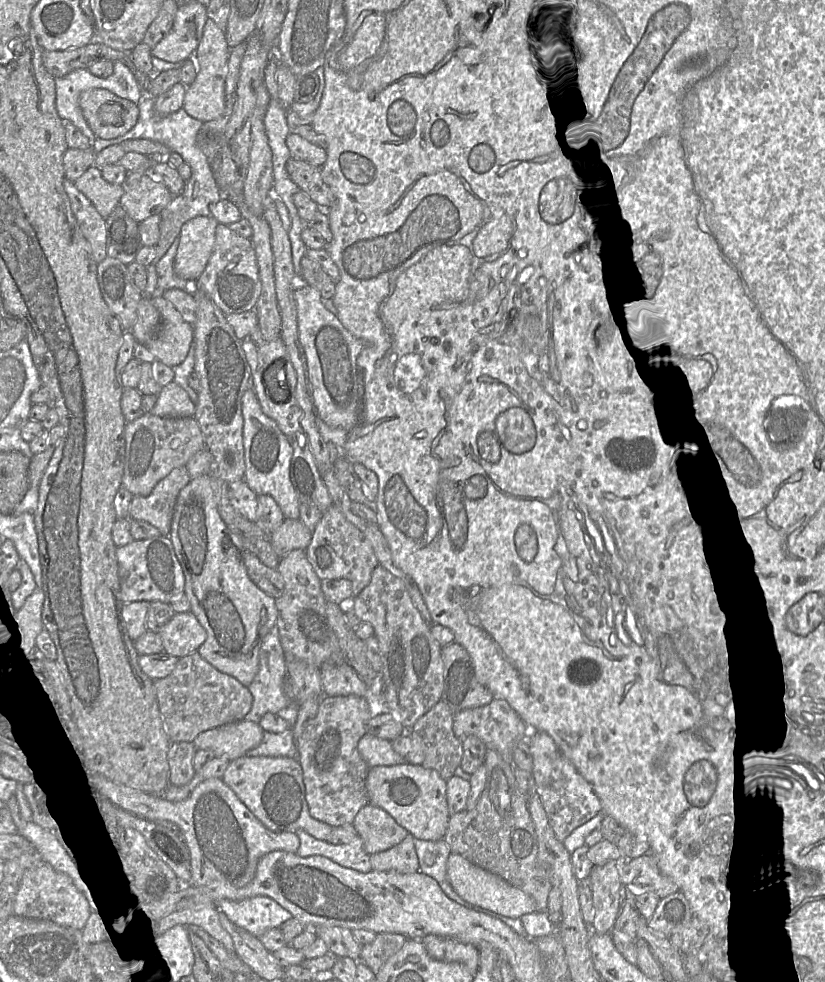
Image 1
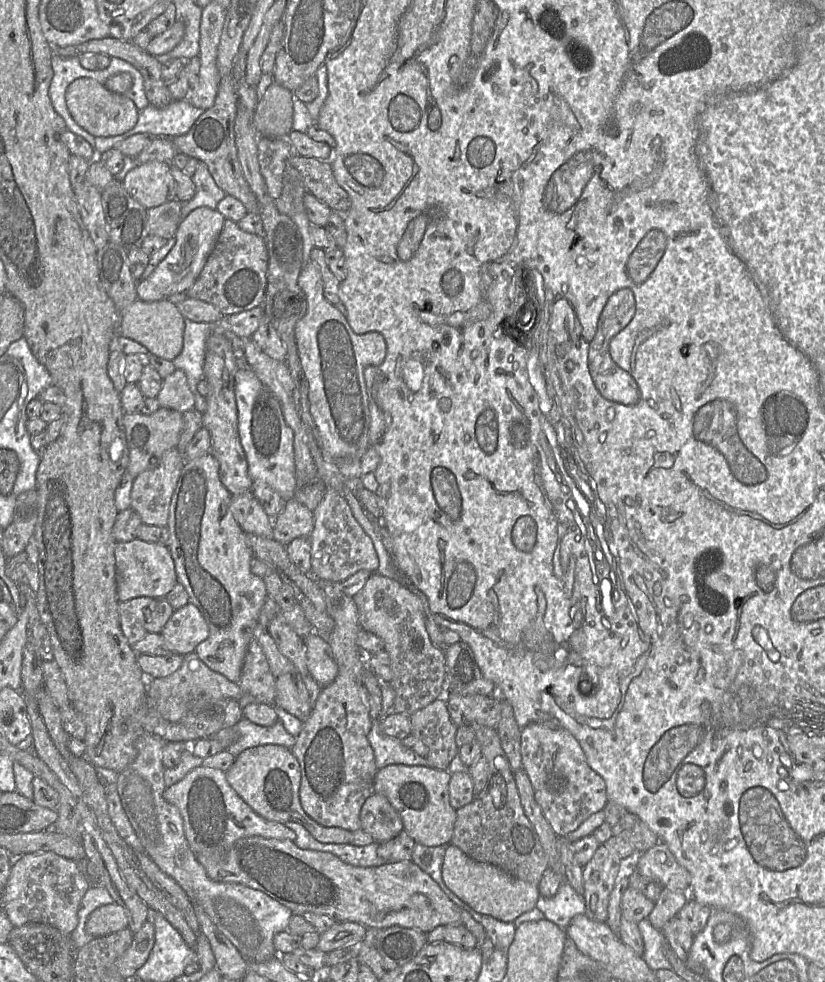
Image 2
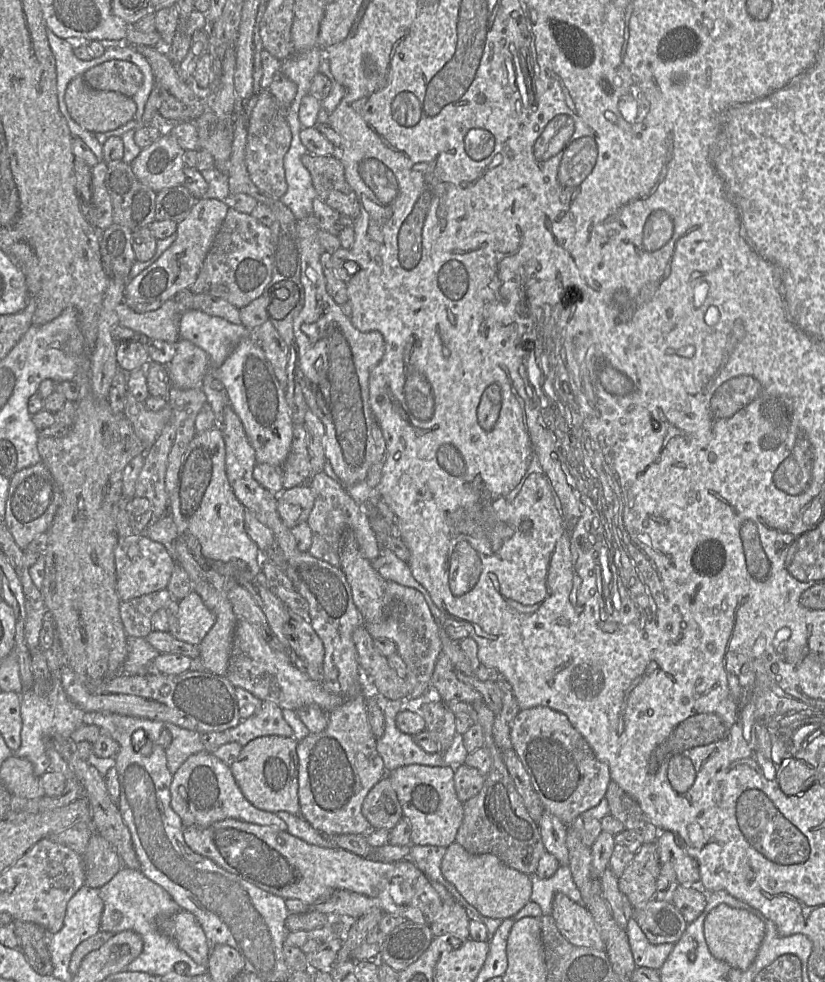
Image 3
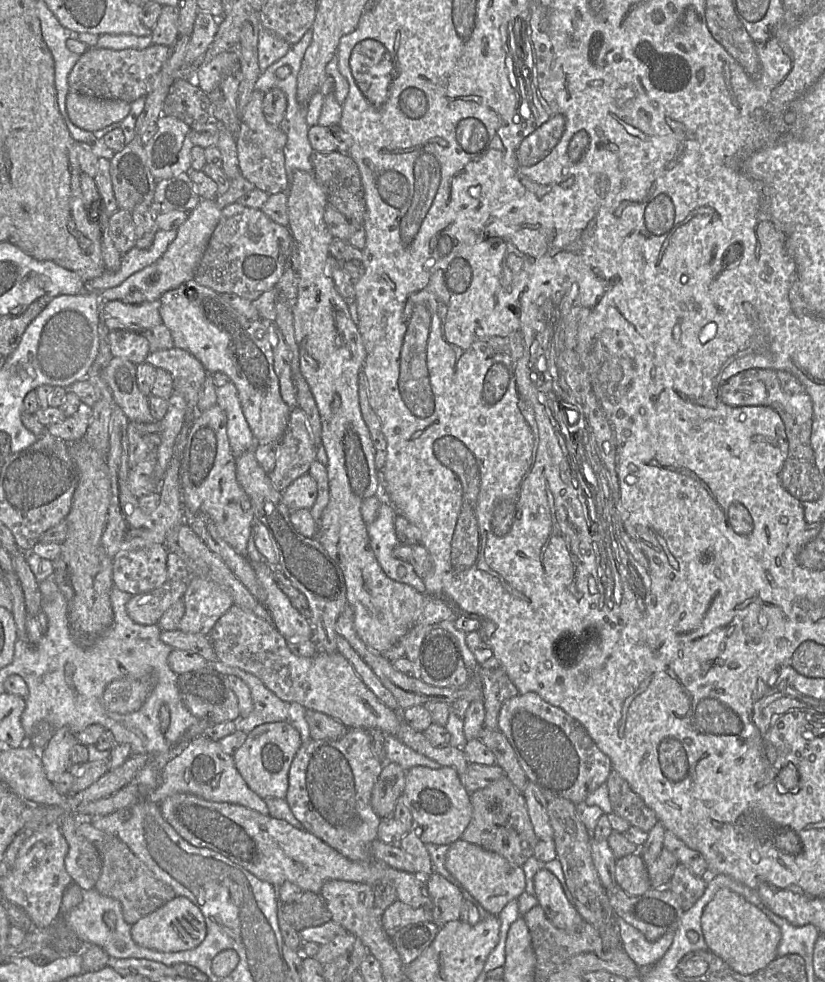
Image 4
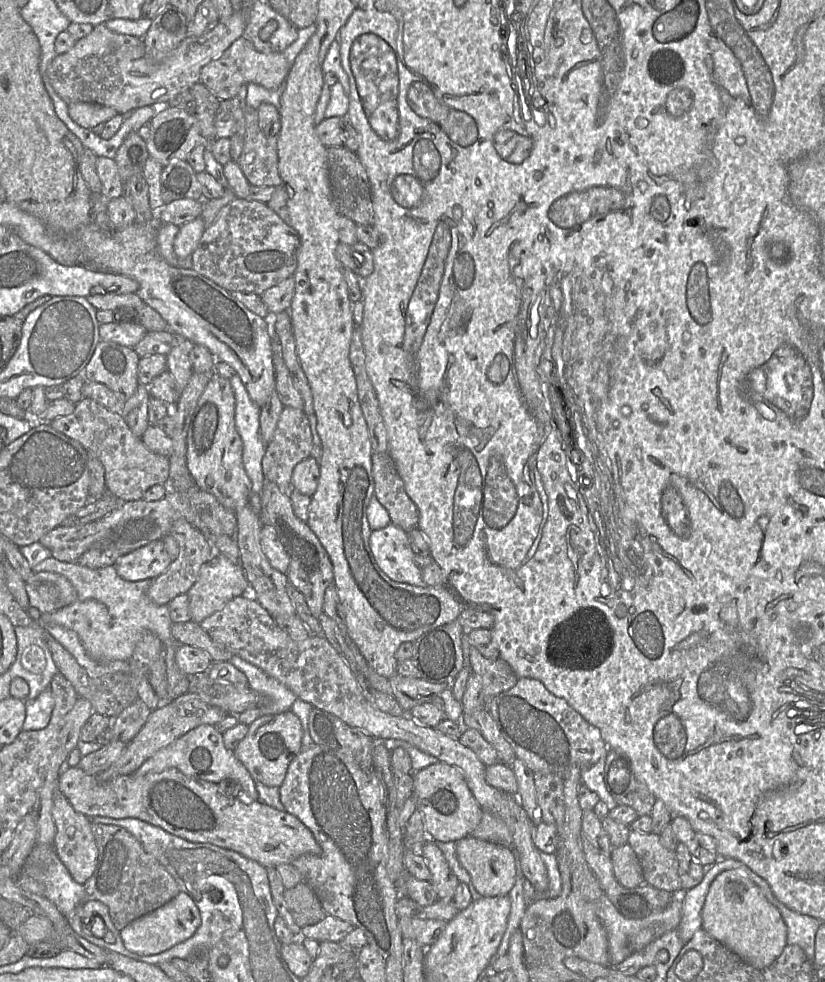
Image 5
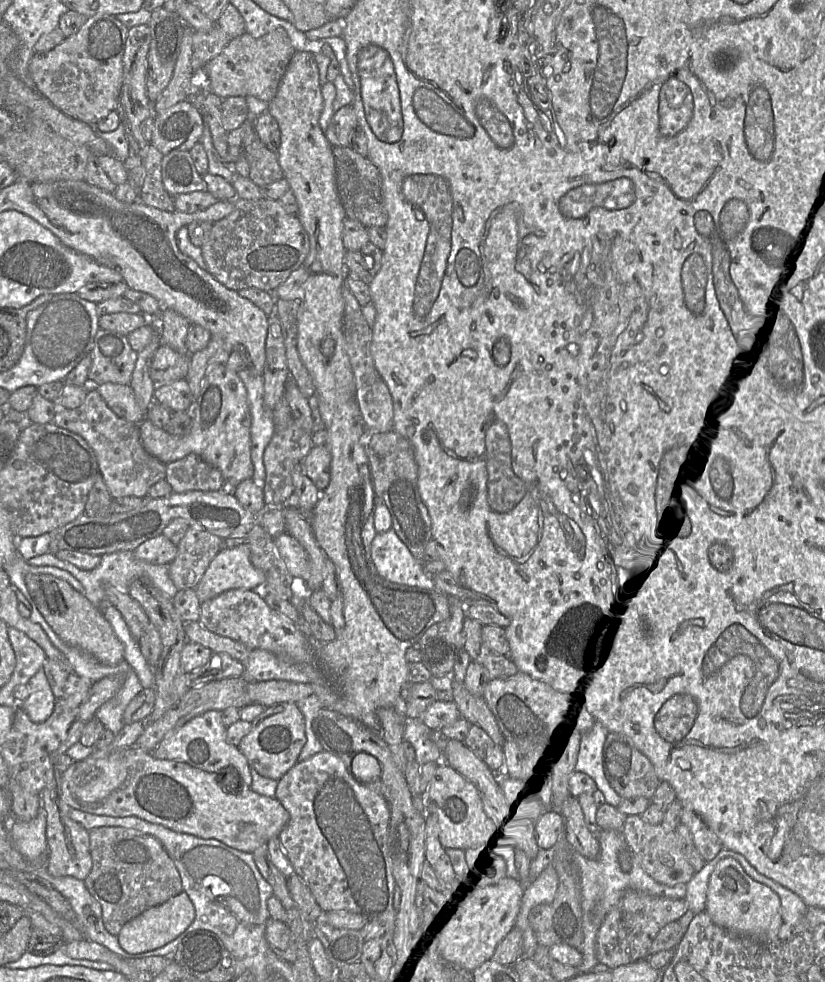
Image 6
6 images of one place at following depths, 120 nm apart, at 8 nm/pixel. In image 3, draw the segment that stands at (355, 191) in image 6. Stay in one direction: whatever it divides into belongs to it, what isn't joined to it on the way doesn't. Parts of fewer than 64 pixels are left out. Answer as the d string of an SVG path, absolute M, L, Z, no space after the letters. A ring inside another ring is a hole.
M306 152L301 160L311 174L317 197L340 215L355 219L360 212L360 202L346 180L339 157L336 154L317 156Z

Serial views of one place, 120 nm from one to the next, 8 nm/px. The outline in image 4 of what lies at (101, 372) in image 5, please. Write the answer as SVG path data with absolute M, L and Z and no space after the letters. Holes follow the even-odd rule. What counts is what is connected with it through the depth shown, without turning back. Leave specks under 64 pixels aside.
M113 357L103 370L103 379L112 392L114 405L122 409L129 421L151 423L155 420L150 411L148 396L138 387L136 367L124 358Z

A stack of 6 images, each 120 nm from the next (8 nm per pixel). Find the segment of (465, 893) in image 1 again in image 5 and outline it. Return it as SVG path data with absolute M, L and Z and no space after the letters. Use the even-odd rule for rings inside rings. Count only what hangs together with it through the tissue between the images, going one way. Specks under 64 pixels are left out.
M471 836L462 838L455 844L456 855L460 864L467 870L475 889L482 897L509 894L517 879L513 848Z

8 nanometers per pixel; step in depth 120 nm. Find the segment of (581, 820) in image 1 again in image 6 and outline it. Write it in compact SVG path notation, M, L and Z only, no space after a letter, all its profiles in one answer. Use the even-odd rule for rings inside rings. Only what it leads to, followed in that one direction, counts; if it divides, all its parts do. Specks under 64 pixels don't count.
M520 671L511 677L489 680L483 698L504 738L515 742L520 750L542 748L548 750L549 755L549 746L560 731L574 729L585 736L598 724L574 695Z

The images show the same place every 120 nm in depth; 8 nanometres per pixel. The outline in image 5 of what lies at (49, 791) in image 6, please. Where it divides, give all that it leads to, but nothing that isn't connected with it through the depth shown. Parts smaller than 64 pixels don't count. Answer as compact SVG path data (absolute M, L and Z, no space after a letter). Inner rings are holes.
M58 789L53 796L52 817L56 827L54 848L57 856L72 878L84 885L94 874L98 865L98 848L91 830L91 821L76 811Z

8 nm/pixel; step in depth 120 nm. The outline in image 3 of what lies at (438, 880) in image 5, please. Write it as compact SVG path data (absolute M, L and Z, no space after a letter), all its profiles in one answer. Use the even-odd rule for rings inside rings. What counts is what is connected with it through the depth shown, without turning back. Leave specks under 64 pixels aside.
M442 901L442 908L430 927L434 937L450 935L466 940L470 938L469 922L470 918L461 904Z

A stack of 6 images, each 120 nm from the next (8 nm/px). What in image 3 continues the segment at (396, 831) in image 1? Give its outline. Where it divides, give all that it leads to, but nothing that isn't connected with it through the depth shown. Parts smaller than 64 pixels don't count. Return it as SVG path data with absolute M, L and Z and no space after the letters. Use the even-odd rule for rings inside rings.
M386 775L366 796L362 813L372 829L392 830L403 817L402 806Z

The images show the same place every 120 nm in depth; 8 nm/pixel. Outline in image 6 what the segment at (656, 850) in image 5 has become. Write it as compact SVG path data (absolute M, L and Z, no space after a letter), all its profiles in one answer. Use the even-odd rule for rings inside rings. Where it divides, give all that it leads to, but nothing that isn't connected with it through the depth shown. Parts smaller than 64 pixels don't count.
M631 815L626 817L623 834L628 848L655 881L667 886L687 884L696 873L686 859L675 833L667 831L663 825L651 825L644 822L640 816Z

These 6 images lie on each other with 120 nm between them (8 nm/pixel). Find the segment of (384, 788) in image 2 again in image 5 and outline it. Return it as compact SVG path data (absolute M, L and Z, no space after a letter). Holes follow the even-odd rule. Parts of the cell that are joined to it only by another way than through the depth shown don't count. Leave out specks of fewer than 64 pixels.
M438 762L413 775L416 809L424 818L429 838L440 842L457 842L471 834L481 821L483 809L469 789L463 774L455 767Z

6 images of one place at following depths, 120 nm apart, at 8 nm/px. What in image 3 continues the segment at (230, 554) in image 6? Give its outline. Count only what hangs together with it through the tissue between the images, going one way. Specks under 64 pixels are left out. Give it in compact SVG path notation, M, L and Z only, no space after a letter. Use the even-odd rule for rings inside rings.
M191 590L178 604L179 609L169 633L183 642L200 645L215 624L214 613L207 608L194 590Z

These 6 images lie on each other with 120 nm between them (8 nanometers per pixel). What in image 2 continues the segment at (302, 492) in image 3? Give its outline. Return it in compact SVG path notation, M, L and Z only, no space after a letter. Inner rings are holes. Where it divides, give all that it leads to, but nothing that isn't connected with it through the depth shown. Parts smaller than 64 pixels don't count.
M292 498L273 519L273 538L286 547L295 538L308 537L313 527L313 511Z

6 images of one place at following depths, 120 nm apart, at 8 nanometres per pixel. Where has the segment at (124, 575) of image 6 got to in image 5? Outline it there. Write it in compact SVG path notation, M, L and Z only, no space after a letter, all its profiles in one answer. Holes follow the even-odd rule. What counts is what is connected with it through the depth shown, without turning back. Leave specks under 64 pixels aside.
M53 557L31 569L33 572L46 571L63 575L73 585L77 599L53 613L44 614L42 621L74 631L93 660L129 662L137 642L147 631L154 633L162 644L172 640L168 605L157 605L148 597L152 580L127 581L117 574L115 565L91 569L78 563L61 562Z

